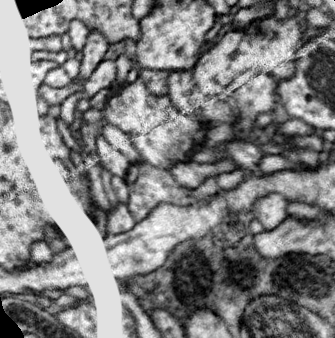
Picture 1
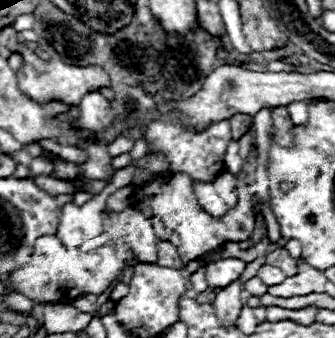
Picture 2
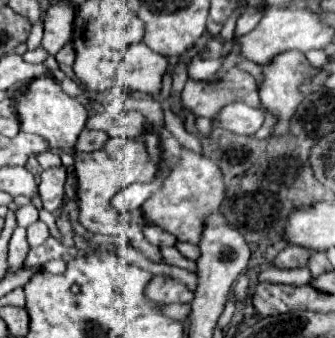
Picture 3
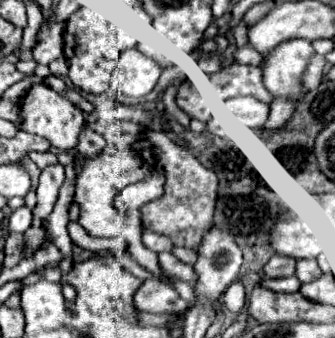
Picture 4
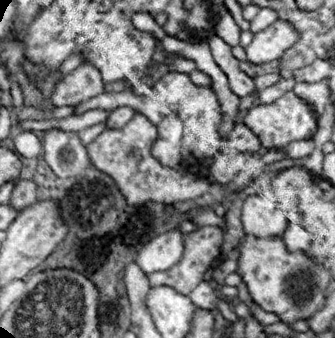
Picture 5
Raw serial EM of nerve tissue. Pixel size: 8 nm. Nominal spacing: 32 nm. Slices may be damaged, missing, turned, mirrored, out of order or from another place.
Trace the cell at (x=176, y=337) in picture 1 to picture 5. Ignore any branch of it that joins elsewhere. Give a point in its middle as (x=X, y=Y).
(x=23, y=194)

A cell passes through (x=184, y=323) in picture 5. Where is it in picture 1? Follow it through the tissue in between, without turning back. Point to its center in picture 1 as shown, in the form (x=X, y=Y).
(x=325, y=235)

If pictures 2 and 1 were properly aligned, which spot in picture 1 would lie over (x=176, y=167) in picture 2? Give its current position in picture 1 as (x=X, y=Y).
(x=169, y=171)

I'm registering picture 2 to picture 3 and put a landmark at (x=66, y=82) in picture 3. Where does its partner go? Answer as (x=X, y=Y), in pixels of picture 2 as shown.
(x=116, y=292)

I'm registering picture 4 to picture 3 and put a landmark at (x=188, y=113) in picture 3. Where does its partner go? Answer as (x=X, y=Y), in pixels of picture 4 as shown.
(x=183, y=119)

